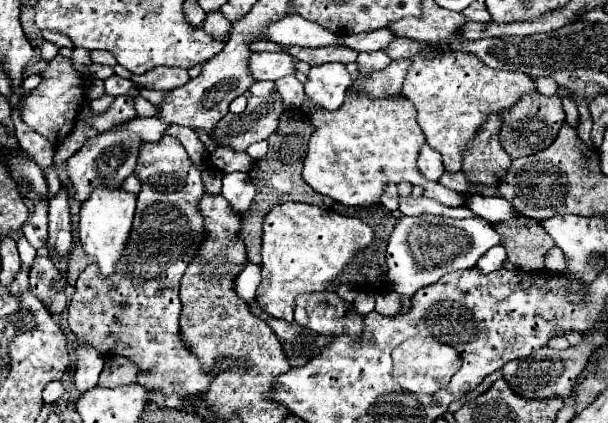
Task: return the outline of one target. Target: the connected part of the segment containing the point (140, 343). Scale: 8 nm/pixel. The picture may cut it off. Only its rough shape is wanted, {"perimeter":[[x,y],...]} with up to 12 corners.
{"perimeter":[[176,138],[140,146],[126,258],[80,274],[68,326],[164,394],[212,374],[178,330],[206,238],[200,170]]}

